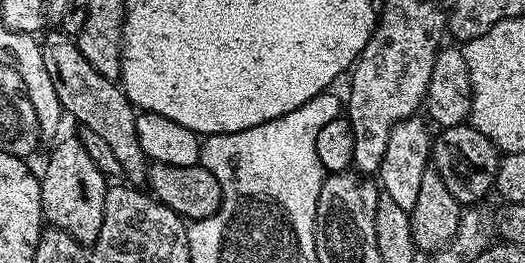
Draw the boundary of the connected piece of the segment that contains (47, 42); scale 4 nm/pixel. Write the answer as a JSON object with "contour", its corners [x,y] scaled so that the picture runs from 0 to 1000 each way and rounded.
{"contour":[[[86,118],[76,186],[80,236],[88,236],[88,281],[95,281],[95,312],[103,312],[103,346],[110,357],[110,388],[122,407],[124,430],[131,445],[137,437],[147,475],[173,487],[204,536],[211,582],[225,601],[234,681],[246,703],[272,703],[282,677],[286,612],[274,589],[270,555],[263,555],[263,426],[244,384],[244,361],[234,335],[223,308],[187,281],[187,266],[179,266],[179,251],[171,251],[171,236],[156,221],[156,190],[143,148],[118,118]]]}

